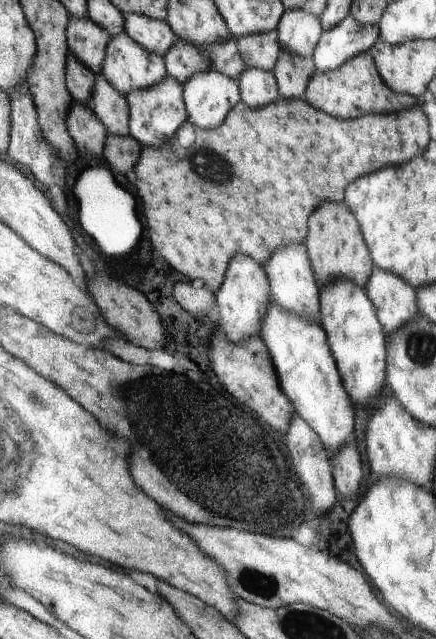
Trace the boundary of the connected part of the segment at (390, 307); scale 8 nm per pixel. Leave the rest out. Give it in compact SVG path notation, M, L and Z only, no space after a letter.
M374 267L364 289L370 292L369 299L378 304L378 316L382 316L386 332L397 330L402 323L420 314L416 287L395 272Z

